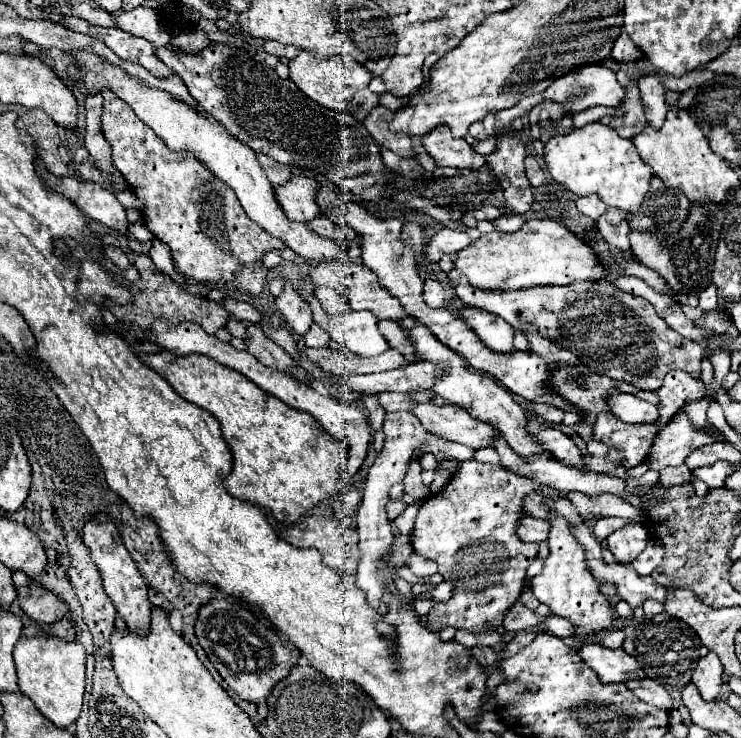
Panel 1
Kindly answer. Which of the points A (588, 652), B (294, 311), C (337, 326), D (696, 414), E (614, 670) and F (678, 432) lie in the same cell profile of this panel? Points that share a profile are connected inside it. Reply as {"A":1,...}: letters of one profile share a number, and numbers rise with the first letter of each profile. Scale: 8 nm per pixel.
{"A":1,"B":2,"C":3,"D":4,"E":1,"F":5}

